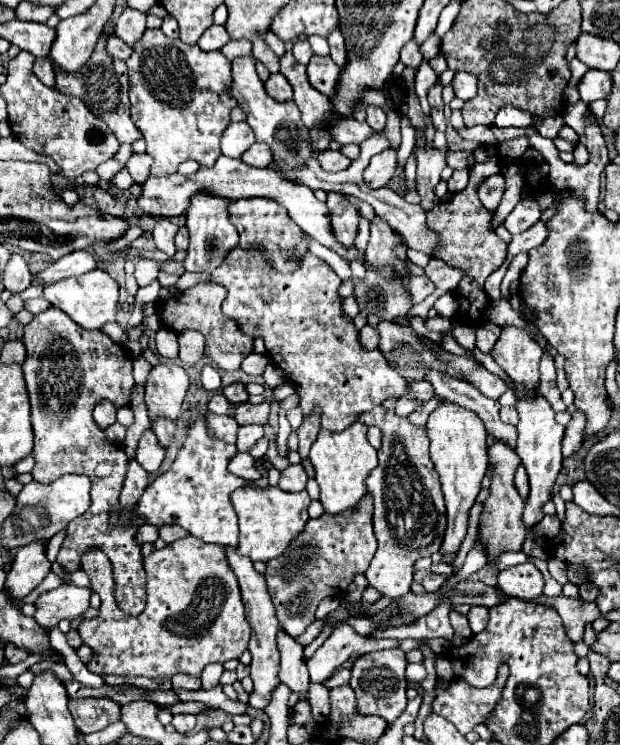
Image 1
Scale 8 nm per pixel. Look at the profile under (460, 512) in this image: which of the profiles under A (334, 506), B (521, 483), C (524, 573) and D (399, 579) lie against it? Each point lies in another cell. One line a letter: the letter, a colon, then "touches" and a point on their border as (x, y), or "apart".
A: apart
B: apart
C: apart
D: touches (440, 486)

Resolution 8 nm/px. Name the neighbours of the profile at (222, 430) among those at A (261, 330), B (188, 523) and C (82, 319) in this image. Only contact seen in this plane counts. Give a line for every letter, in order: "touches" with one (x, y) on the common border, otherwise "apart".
A: apart
B: touches (215, 434)
C: apart

